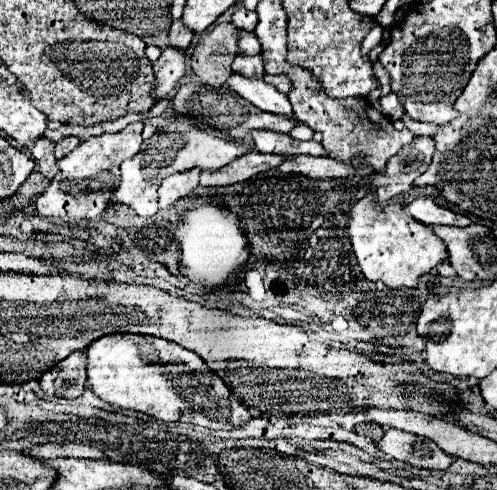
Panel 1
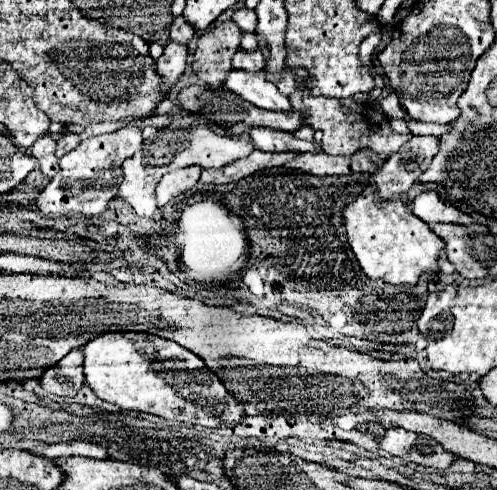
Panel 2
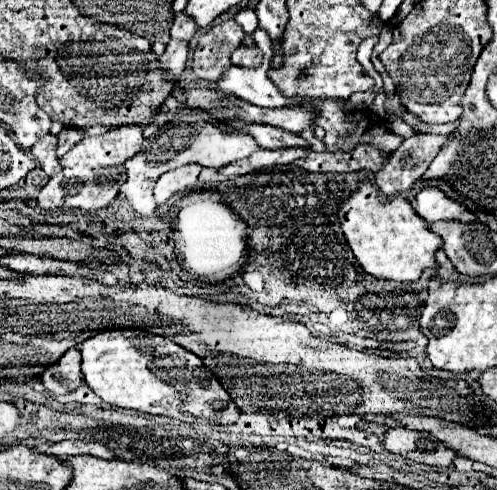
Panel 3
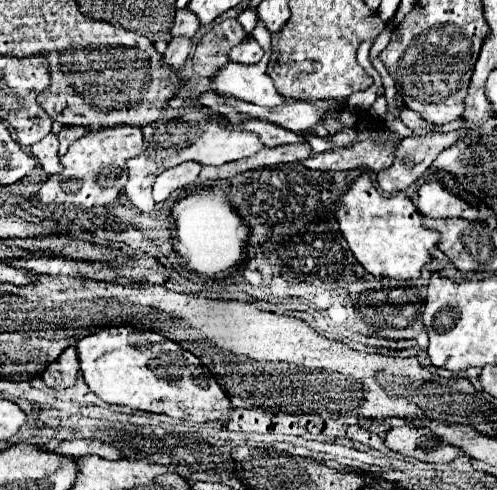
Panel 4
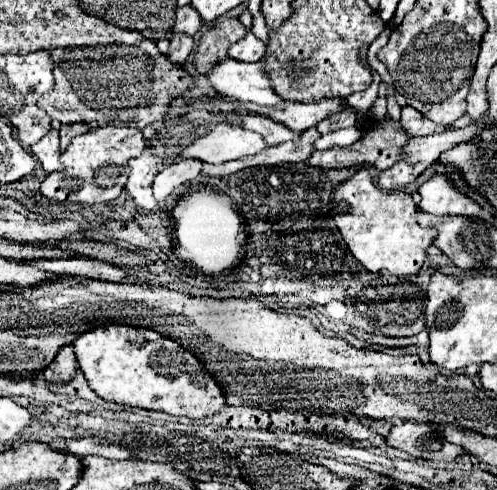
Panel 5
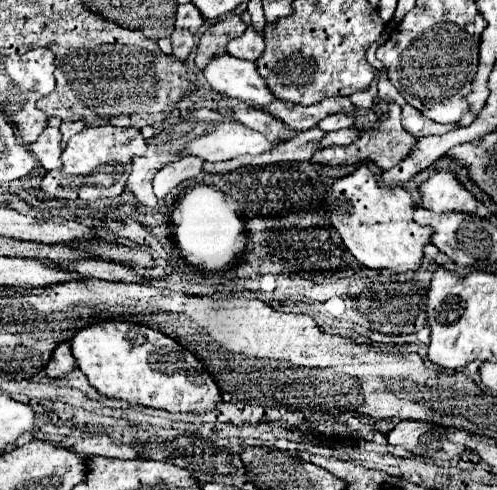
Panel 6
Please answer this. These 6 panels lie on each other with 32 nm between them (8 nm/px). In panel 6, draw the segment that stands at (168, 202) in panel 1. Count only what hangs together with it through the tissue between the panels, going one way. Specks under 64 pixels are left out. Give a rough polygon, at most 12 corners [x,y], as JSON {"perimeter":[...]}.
{"perimeter":[[182,156],[154,176],[154,194],[164,198],[180,182],[196,178],[204,162]]}

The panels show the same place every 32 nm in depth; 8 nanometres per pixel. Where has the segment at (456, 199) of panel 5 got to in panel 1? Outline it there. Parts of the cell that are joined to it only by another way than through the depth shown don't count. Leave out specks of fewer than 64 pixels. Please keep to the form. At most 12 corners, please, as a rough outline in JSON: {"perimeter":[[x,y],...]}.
{"perimeter":[[420,196],[408,204],[422,224],[470,226],[472,220],[434,196]]}

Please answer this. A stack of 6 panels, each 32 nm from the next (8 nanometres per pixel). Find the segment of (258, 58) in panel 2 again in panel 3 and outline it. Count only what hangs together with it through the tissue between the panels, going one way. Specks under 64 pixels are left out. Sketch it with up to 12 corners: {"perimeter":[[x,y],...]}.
{"perimeter":[[242,44],[232,52],[232,64],[260,66],[262,50]]}

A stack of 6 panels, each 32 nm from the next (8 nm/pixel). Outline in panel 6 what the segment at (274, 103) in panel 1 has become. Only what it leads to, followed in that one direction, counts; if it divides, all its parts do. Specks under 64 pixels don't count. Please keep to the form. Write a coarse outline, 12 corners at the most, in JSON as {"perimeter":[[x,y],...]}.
{"perimeter":[[228,52],[204,76],[222,96],[266,106],[276,100],[256,64]]}

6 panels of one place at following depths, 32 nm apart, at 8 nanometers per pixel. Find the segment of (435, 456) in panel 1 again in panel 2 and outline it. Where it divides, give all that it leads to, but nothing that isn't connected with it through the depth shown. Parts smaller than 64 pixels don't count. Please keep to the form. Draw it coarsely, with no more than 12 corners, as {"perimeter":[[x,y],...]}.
{"perimeter":[[388,428],[380,448],[404,462],[448,468],[444,452],[430,436]]}

